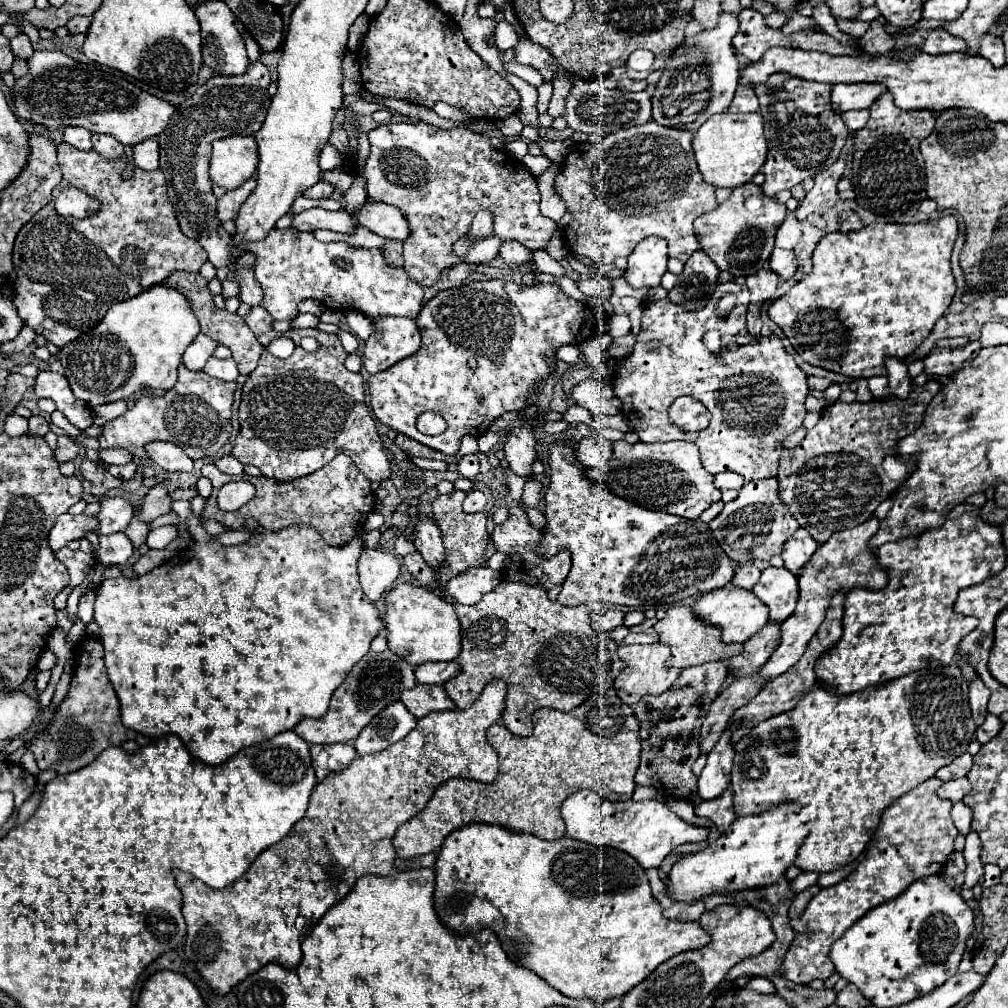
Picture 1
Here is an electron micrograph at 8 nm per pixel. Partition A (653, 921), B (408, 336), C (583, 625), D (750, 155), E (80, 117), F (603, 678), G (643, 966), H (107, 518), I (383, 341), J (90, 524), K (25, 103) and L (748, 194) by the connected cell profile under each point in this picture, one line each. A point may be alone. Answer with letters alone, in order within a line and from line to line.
A G
B I
C F
D
E K
H
J
L

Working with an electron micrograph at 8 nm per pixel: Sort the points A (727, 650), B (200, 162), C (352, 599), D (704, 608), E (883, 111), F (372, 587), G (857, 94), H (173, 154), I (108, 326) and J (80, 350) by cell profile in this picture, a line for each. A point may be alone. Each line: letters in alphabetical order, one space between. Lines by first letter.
A
B H
C
D
E
F
G
I J

